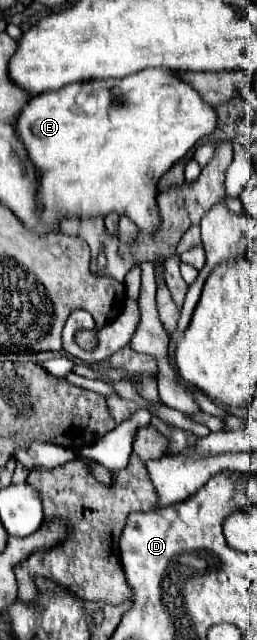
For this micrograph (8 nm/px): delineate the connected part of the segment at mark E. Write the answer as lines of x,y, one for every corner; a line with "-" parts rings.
157,68
157,70
141,70
141,72
125,76
125,78
87,80
83,84
69,84
67,88
61,88
57,92
39,94
29,102
29,108
23,110
19,120
17,120
17,134
23,140
23,144
27,146
27,152
31,156
35,168
39,170
39,196
37,196
37,200
43,206
43,220
45,222
55,222
55,220
63,220
63,218
95,218
99,214
107,216
109,212
117,212
117,214
125,214
127,218
131,218
139,226
139,230
143,230
147,234
157,232
157,228
161,226
161,216
159,216
159,208
157,208
157,182
199,140
213,134
217,130
217,122
219,122
215,108
211,104
207,104
201,98
201,94
195,88
191,88
189,82
181,80
175,74
177,72
171,68

